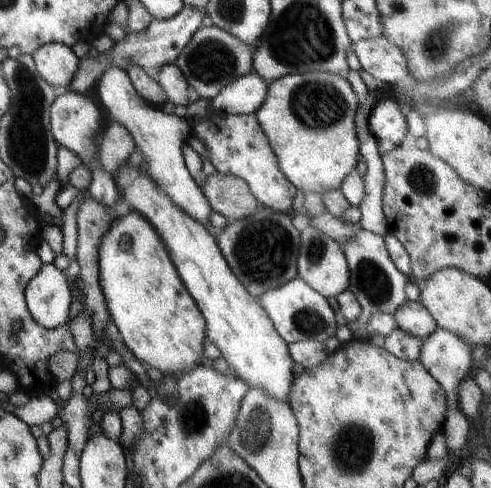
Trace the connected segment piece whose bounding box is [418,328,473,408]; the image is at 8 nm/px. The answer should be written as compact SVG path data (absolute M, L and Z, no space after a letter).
M437 328L424 338L418 362L446 392L447 406L457 408L460 381L472 374L472 349L460 336Z

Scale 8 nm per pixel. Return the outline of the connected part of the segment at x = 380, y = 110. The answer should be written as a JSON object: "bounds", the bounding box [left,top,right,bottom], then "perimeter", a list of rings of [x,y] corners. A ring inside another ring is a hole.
{"bounds":[368,100,409,146],"perimeter":[[[394,100],[377,102],[368,117],[370,132],[380,140],[390,140],[396,146],[409,138],[408,123]]]}

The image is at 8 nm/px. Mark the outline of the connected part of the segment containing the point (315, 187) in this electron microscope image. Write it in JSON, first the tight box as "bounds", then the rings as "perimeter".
{"bounds":[255,71,360,195],"perimeter":[[[316,71],[291,74],[273,80],[267,87],[266,100],[255,112],[255,116],[270,142],[270,148],[276,154],[284,176],[303,193],[315,192],[322,195],[340,188],[342,181],[355,170],[360,156],[354,122],[359,102],[350,83],[339,74]]]}

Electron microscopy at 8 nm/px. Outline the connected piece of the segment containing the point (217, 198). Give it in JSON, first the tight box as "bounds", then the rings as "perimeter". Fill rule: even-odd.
{"bounds":[201,173,258,222],"perimeter":[[[217,173],[214,176],[207,176],[201,189],[212,210],[225,216],[229,222],[253,215],[258,208],[258,200],[250,192],[248,184],[241,178]]]}

